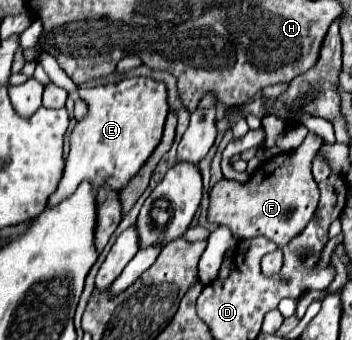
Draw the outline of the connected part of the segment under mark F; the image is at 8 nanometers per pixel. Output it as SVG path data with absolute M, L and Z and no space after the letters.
M309 133L303 141L303 145L299 145L295 151L289 153L281 153L275 155L271 161L265 161L247 183L239 183L233 179L221 179L215 183L215 187L209 193L209 209L207 209L207 221L215 223L215 225L223 225L229 227L231 233L237 239L251 239L251 237L259 237L265 235L267 239L275 241L277 245L285 245L289 243L293 237L297 237L309 223L309 219L313 217L317 203L319 203L319 187L311 175L311 163L313 157L317 155L321 147L321 139L315 133Z

